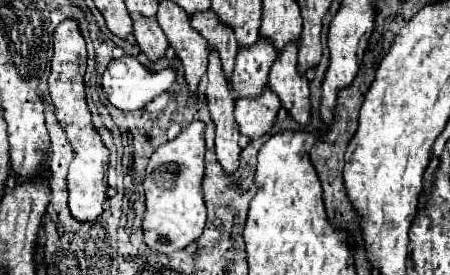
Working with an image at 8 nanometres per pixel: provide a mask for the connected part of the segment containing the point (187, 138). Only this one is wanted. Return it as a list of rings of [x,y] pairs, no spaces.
[[[194,121],[182,129],[178,137],[160,145],[148,163],[144,179],[146,215],[144,215],[144,241],[158,253],[174,253],[196,241],[206,225],[206,205],[202,193],[204,181],[204,129],[202,121]]]

